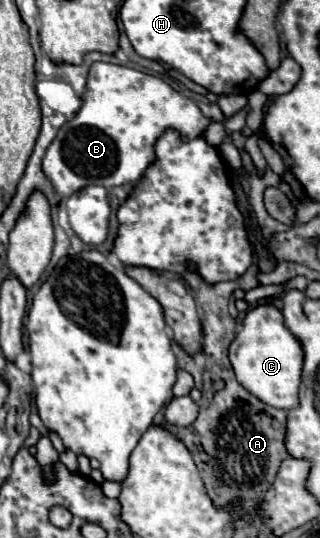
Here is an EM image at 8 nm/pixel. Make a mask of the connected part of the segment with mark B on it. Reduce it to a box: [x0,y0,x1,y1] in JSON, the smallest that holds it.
[43,62,211,199]

